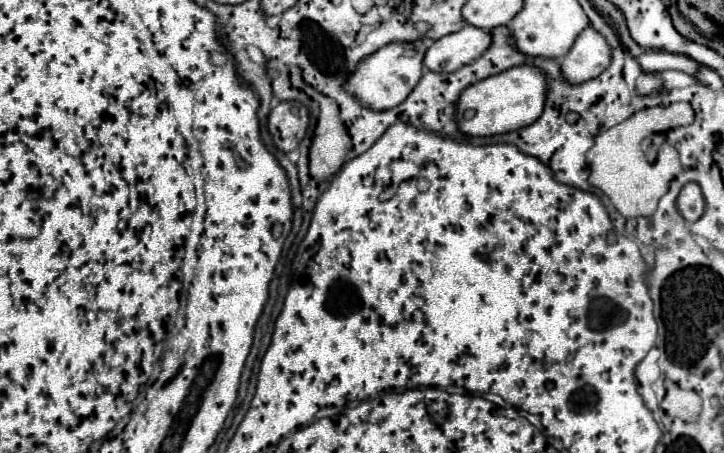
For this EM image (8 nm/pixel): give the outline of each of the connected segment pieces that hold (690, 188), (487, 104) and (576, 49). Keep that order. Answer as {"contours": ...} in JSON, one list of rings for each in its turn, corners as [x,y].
{"contours":[[[[687,183],[681,189],[681,193],[677,197],[677,209],[683,215],[683,219],[689,223],[697,221],[703,215],[705,201],[703,201],[703,195],[701,195],[701,189],[697,183]]],[[[517,65],[499,75],[487,77],[467,87],[457,103],[457,123],[463,133],[489,137],[509,133],[535,123],[545,109],[547,99],[547,77],[533,65]]],[[[587,27],[579,33],[575,45],[563,57],[561,71],[569,83],[583,83],[601,75],[609,63],[611,51],[605,43],[605,37],[593,27]]]]}

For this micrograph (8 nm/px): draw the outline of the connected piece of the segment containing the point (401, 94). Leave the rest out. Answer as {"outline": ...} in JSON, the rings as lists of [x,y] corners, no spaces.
{"outline":[[[423,39],[389,43],[389,45],[381,47],[379,51],[375,51],[373,55],[369,55],[367,59],[363,59],[357,65],[357,71],[345,83],[345,87],[365,107],[371,107],[375,111],[391,109],[391,107],[399,105],[413,91],[413,87],[419,83],[419,79],[423,75],[423,57],[425,57],[425,51],[427,51],[427,45],[425,45]]]}

